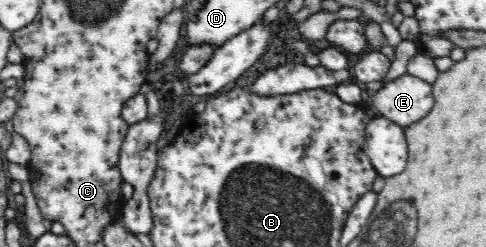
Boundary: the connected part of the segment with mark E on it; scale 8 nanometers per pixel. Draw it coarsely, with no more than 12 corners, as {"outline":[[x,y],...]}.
{"outline":[[405,73],[370,104],[403,128],[434,108],[432,84]]}

